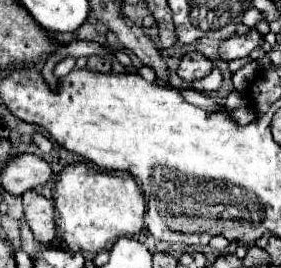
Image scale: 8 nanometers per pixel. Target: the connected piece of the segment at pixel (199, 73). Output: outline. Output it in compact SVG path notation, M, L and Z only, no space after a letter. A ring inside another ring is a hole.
M188 52L186 56L180 58L180 66L178 66L178 76L186 82L194 82L198 78L208 76L212 70L212 62L200 54L200 52Z

